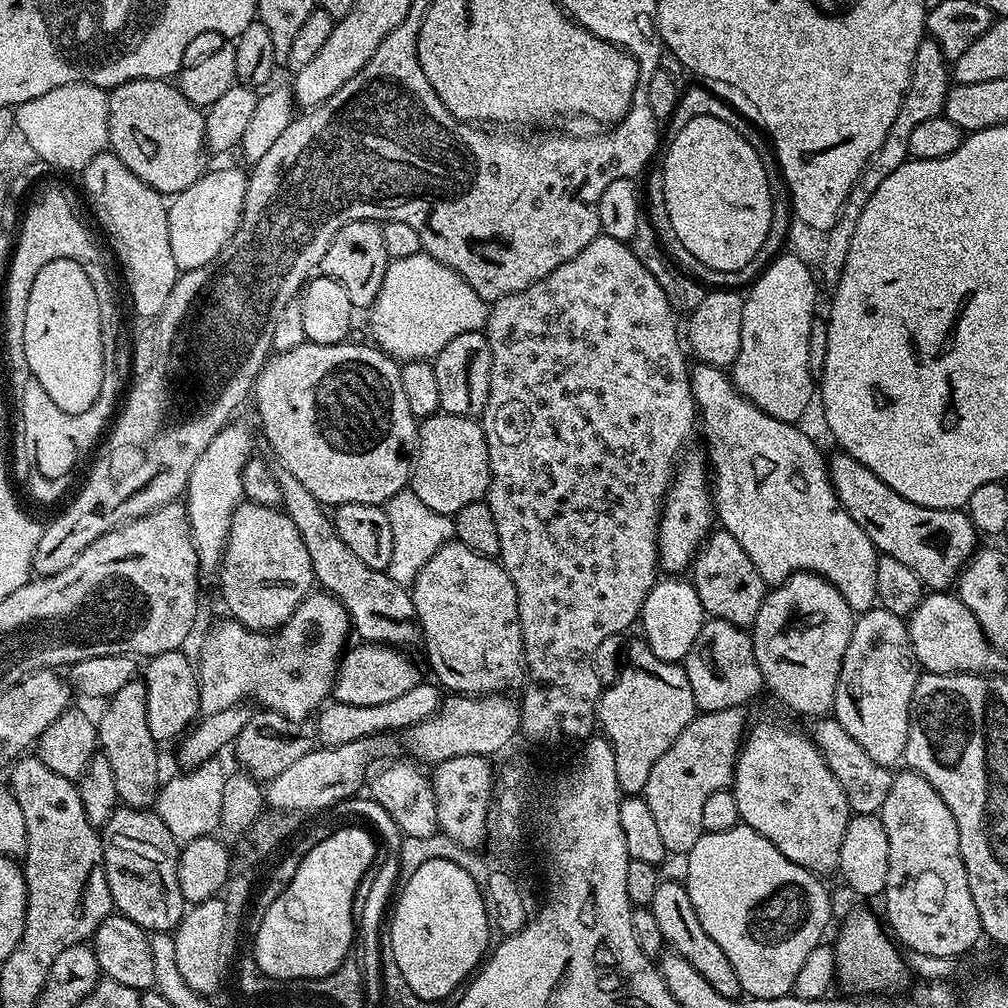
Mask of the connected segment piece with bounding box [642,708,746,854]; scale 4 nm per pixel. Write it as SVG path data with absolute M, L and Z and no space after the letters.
M744 708L700 712L690 726L674 738L674 746L654 762L654 770L650 770L650 778L646 778L642 795L658 826L662 846L666 846L669 854L686 854L692 849L694 842L705 833L702 809L706 798L710 798L714 790L731 785L736 757L746 739L744 714Z

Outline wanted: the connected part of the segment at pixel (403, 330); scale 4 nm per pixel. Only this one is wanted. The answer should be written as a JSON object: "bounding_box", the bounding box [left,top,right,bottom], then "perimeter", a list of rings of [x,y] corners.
{"bounding_box":[367,254,489,362],"perimeter":[[[421,254],[391,261],[382,278],[382,290],[367,316],[368,324],[372,327],[371,339],[380,351],[397,362],[431,361],[450,341],[458,338],[458,334],[481,331],[487,325],[488,310],[489,305],[485,300],[474,294],[471,286],[453,268],[448,268],[432,256]]]}

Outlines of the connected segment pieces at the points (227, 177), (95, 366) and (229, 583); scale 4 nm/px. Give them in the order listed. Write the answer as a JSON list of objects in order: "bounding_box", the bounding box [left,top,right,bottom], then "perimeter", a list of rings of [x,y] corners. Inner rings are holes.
[{"bounding_box":[168,168,247,272],"perimeter":[[[216,168],[204,175],[186,190],[175,193],[168,204],[170,226],[170,250],[174,253],[177,269],[189,272],[198,266],[206,266],[216,259],[228,240],[238,230],[244,213],[247,175],[236,168]]]},{"bounding_box":[24,258,103,414],"perimeter":[[[48,258],[38,270],[34,286],[28,295],[24,311],[24,349],[31,379],[42,384],[42,389],[58,406],[70,414],[90,410],[100,397],[103,378],[102,322],[99,321],[98,294],[90,284],[90,276],[70,258]]]},{"bounding_box":[218,502,314,632],"perimeter":[[[241,502],[232,515],[224,558],[218,569],[219,576],[220,596],[228,607],[227,615],[252,632],[271,632],[280,629],[314,588],[310,554],[302,542],[302,534],[298,534],[298,526],[294,526],[287,512],[266,504],[251,502]]]}]

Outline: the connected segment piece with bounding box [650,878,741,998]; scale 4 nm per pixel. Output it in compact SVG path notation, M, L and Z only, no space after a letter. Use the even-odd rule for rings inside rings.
M661 879L658 890L654 890L650 907L654 918L658 918L658 930L662 930L664 943L671 951L682 954L682 958L686 958L686 962L690 962L690 966L694 966L694 970L698 970L698 974L702 974L702 978L706 978L706 982L710 982L710 986L718 990L718 994L726 998L737 998L741 995L734 966L730 966L726 954L718 950L714 938L710 938L706 930L702 930L702 922L698 922L698 914L694 914L694 902L690 902L687 887L681 881L679 884L676 880Z

